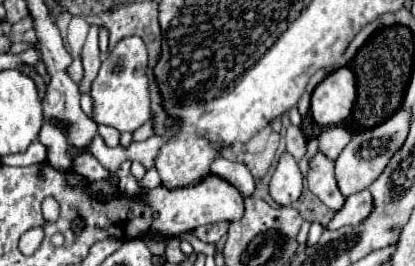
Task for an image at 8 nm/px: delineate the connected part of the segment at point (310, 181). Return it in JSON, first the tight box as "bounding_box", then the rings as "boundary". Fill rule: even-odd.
{"bounding_box":[307,151,345,211],"boundary":[[[317,151],[315,157],[309,161],[307,185],[331,211],[341,209],[345,199],[339,193],[335,177],[333,177],[333,161],[329,157],[325,157],[325,153],[321,153],[321,151]]]}

